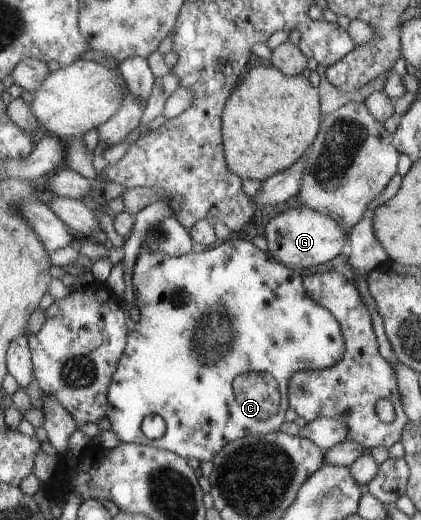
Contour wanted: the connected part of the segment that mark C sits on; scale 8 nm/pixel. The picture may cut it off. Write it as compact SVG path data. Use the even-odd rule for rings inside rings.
M228 237L227 241L215 248L209 248L201 253L190 251L183 256L167 256L161 252L145 250L140 248L137 254L137 260L133 264L131 284L133 284L133 304L139 311L139 319L134 324L129 325L125 347L117 368L111 376L109 389L106 397L106 418L110 423L111 432L119 440L119 443L131 443L137 445L148 445L157 449L167 449L171 453L177 454L182 458L187 458L194 463L200 463L211 460L215 454L222 450L223 446L231 441L253 436L253 434L267 434L278 431L283 425L283 412L287 406L287 392L289 388L289 378L297 370L320 370L333 366L341 354L343 354L342 330L335 322L335 318L315 304L303 292L303 284L299 274L295 274L289 267L283 266L277 260L271 257L269 252L257 250L251 242L239 240L236 237ZM148 414L160 416L167 428L167 432L156 440L148 440L140 430L143 418Z

